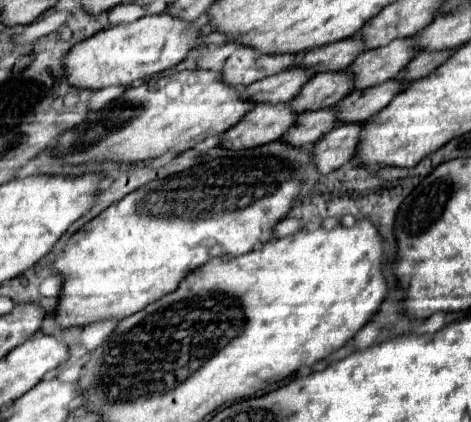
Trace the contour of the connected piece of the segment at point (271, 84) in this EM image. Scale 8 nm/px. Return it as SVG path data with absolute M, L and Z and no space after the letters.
M290 67L282 73L270 75L244 87L244 95L248 95L252 103L288 103L296 97L296 93L310 77L312 77L310 71Z

